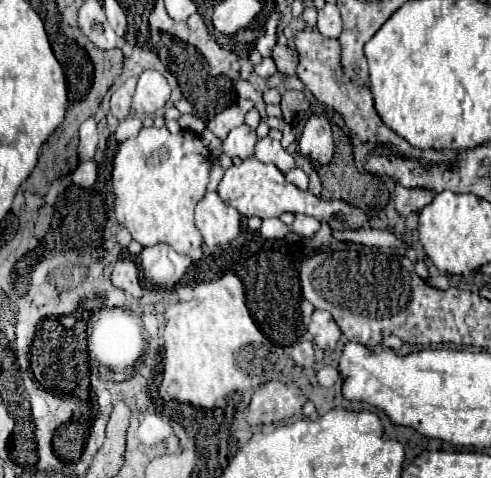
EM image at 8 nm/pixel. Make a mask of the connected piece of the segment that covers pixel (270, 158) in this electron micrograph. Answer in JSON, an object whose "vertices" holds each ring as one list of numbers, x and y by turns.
{"vertices":[[269,137,257,141,257,147,255,147,255,157,263,163,273,163,277,165,277,169,281,173,289,173,291,169,295,169,295,159,281,147,279,141,273,141]]}

